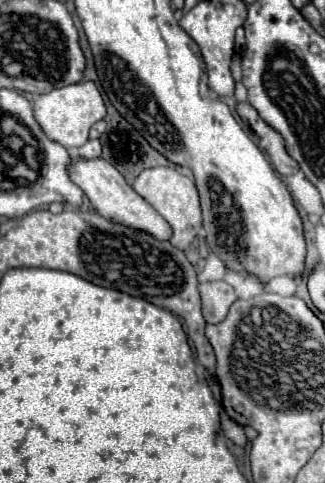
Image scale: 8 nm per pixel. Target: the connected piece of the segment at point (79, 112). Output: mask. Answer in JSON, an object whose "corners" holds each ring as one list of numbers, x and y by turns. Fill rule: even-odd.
{"corners":[[91,80,69,84,63,88,55,88,47,94,37,96,33,102,33,112,35,112,37,122,45,130,45,134,69,150,83,146,87,142,87,134,89,134,91,126,107,116,105,102,103,102,95,82,91,82]]}

